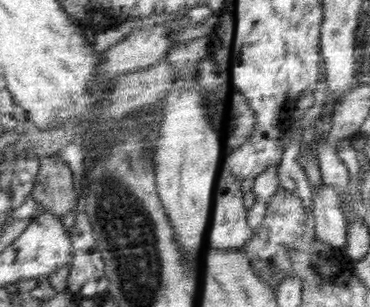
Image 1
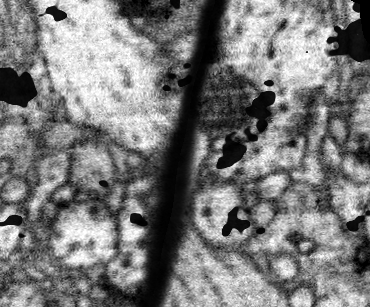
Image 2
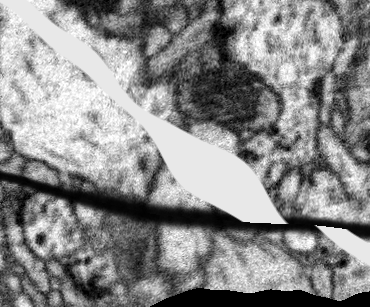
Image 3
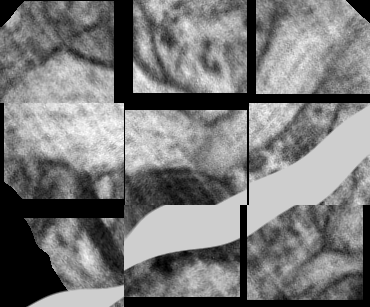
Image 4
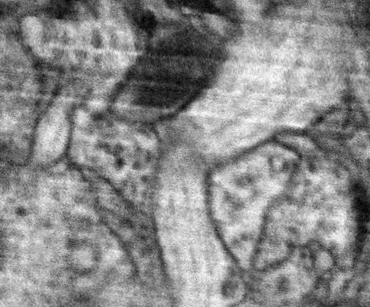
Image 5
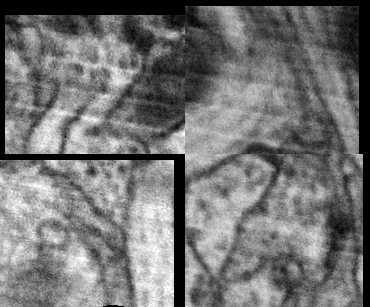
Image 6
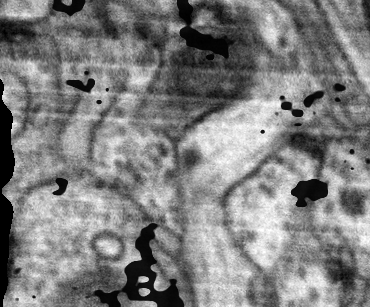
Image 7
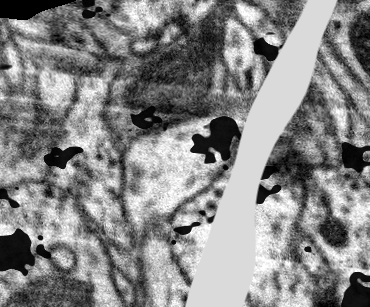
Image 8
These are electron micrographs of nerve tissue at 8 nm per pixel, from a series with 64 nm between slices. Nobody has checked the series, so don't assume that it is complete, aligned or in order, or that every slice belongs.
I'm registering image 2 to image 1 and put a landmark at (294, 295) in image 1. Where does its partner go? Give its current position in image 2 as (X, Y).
(307, 292)

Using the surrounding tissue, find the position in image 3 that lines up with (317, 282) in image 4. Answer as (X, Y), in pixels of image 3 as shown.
(333, 127)

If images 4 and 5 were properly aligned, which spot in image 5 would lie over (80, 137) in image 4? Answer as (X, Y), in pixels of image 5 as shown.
(279, 43)

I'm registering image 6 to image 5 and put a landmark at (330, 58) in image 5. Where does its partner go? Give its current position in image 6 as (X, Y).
(310, 79)

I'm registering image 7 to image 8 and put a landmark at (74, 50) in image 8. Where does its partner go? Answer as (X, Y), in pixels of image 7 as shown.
(122, 41)

